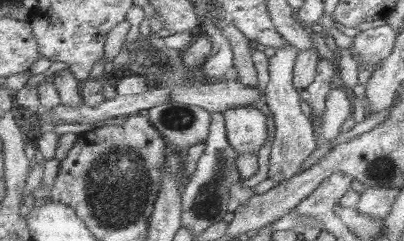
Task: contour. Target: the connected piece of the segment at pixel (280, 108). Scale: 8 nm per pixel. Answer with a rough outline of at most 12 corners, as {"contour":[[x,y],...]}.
{"contour":[[284,45],[268,59],[263,91],[274,117],[268,177],[303,171],[318,146],[293,84],[300,52]]}

